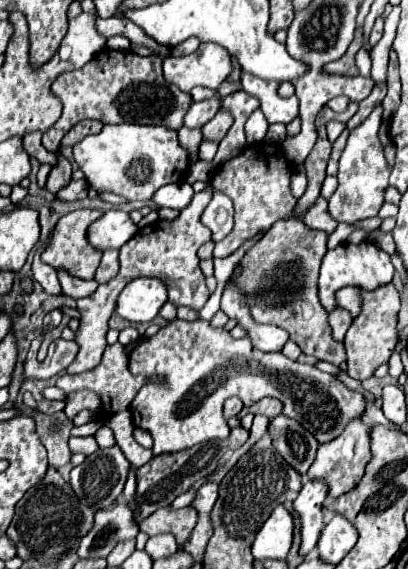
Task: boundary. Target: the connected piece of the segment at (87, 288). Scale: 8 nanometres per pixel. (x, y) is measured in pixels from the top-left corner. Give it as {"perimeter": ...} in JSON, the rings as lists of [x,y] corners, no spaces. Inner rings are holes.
{"perimeter":[[[56,271],[58,275],[58,281],[62,285],[62,291],[74,299],[80,299],[80,297],[88,297],[94,293],[94,289],[98,287],[98,283],[92,279],[92,281],[80,281],[76,277],[70,277],[68,273],[64,271]]]}

